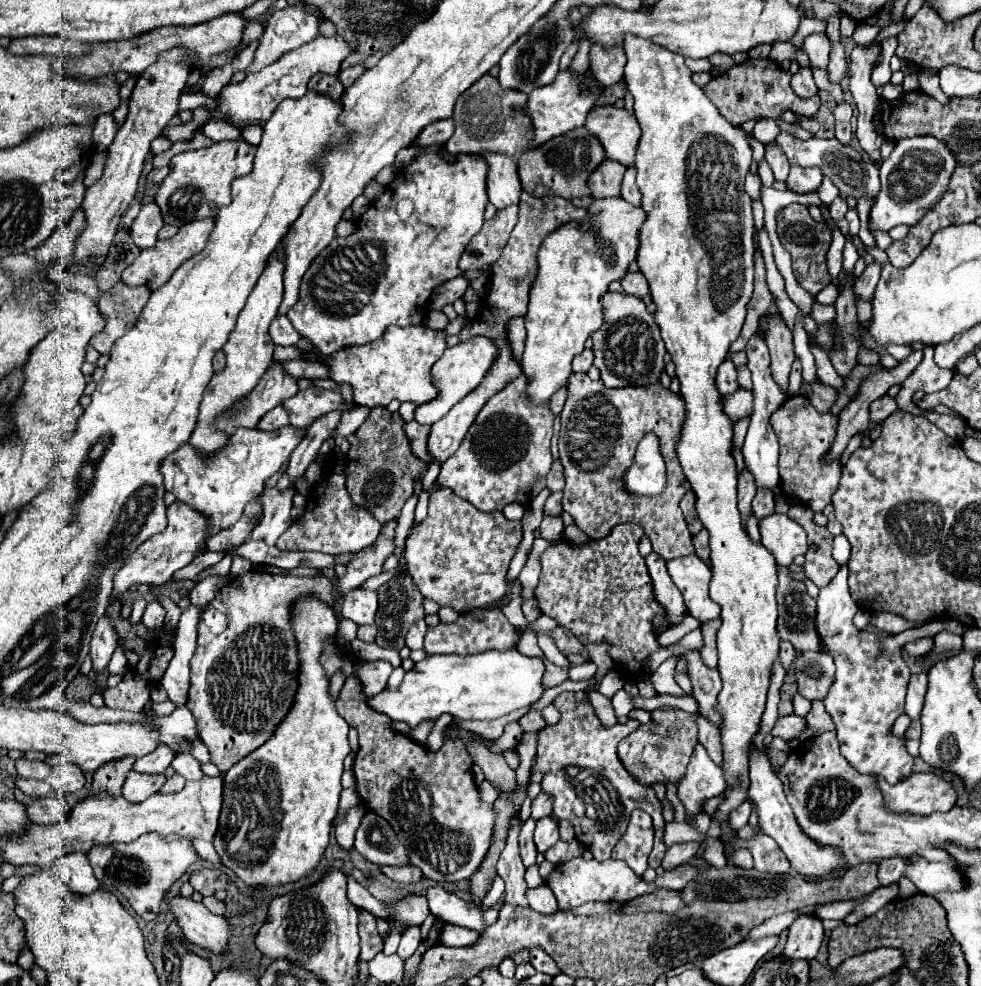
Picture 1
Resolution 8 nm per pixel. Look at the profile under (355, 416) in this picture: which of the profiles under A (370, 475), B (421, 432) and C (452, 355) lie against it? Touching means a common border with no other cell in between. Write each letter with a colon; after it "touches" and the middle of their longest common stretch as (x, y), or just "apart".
A: touches (359, 426)
B: apart
C: apart

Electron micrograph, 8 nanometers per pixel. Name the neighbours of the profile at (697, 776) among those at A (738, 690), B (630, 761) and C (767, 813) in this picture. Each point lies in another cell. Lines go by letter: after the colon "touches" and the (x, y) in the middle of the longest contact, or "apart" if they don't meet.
A: touches (724, 779)
B: touches (687, 764)
C: apart

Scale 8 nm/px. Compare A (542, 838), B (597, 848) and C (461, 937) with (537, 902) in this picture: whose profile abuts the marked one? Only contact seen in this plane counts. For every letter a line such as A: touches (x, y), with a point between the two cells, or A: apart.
A: apart
B: apart
C: apart

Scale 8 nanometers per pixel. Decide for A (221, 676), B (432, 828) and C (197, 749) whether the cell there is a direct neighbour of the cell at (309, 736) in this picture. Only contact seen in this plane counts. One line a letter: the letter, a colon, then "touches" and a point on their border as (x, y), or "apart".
A: touches (287, 712)
B: touches (339, 714)
C: apart

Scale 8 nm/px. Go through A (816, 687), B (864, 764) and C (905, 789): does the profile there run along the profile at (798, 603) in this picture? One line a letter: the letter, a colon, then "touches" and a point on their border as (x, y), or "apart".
A: touches (805, 650)
B: touches (815, 625)
C: apart

